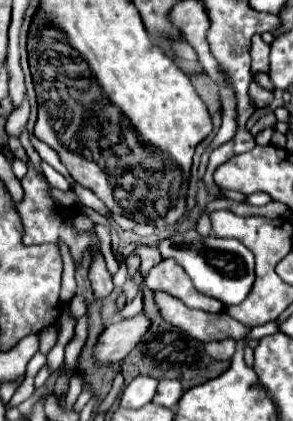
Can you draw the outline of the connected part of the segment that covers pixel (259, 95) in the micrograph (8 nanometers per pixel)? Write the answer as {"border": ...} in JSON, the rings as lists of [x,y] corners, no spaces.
{"border":[[[251,81],[249,97],[257,103],[257,107],[267,107],[267,105],[273,101],[273,91],[267,91],[267,89],[259,87],[255,81]]]}

